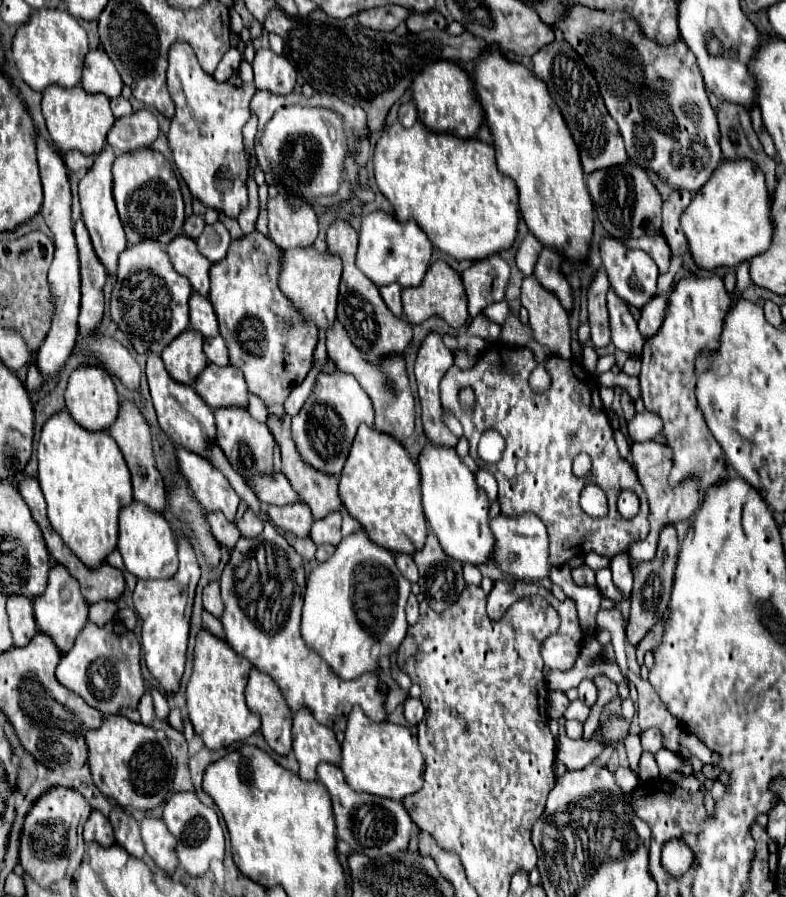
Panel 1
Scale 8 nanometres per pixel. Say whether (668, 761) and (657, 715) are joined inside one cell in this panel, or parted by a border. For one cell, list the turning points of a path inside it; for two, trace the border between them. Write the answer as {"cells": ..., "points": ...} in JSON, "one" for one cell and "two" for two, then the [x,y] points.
{"cells":"two","points":[[664,749],[683,756],[685,766],[681,768],[679,773]]}

